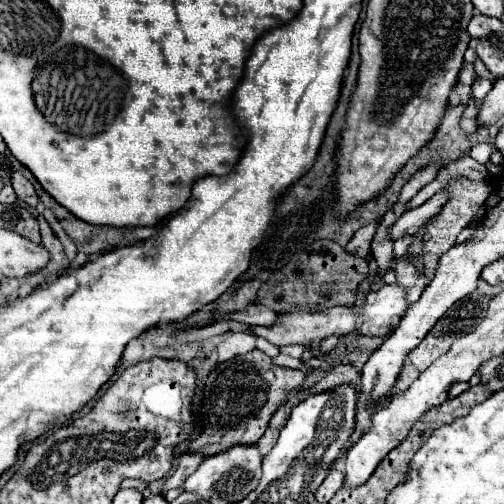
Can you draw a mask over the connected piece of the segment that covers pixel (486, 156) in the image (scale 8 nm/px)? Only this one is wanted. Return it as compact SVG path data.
M476 144L476 146L472 148L470 156L472 156L476 162L480 162L480 164L486 164L486 162L490 160L490 154L492 154L492 150L494 150L494 144Z

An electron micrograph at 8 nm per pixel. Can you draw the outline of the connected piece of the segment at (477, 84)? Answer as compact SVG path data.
M476 76L476 78L474 78L474 82L472 82L472 94L474 94L478 100L482 100L482 96L484 96L484 94L488 94L488 90L492 90L492 84L494 84L492 80Z

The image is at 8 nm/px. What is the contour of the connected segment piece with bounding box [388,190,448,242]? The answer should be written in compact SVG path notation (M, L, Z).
M440 190L438 194L434 194L426 204L422 204L420 208L414 208L414 210L406 210L390 228L390 240L396 242L398 238L402 236L414 236L424 224L426 220L430 220L436 212L440 212L442 204L448 200L448 194L446 190Z

